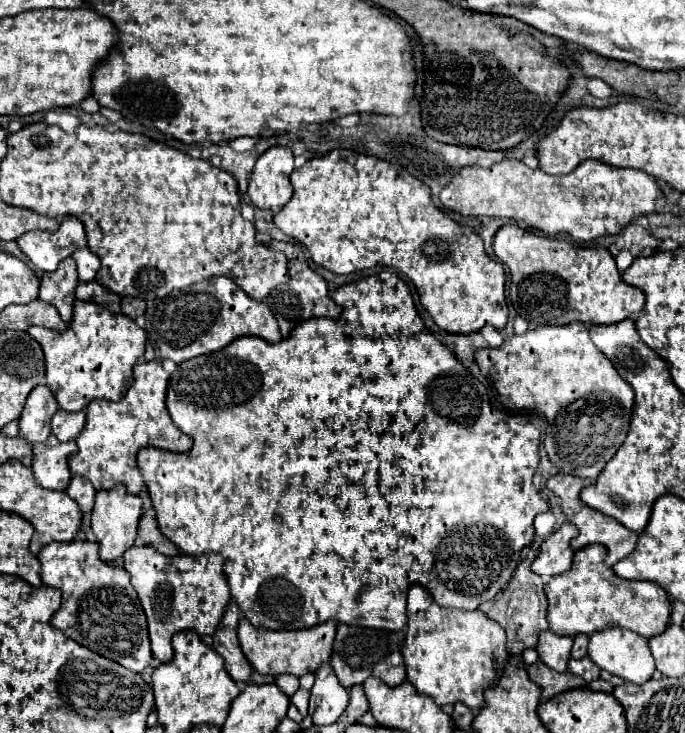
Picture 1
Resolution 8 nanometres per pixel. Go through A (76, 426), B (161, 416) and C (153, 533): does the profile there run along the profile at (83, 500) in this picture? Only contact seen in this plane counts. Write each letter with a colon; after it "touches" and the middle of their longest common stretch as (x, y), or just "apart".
A: apart
B: touches (87, 480)
C: apart

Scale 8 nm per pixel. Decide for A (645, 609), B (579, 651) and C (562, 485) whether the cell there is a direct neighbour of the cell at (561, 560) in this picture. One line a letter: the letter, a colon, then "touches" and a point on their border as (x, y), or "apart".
A: touches (565, 571)
B: apart
C: touches (573, 537)

